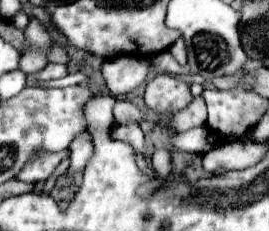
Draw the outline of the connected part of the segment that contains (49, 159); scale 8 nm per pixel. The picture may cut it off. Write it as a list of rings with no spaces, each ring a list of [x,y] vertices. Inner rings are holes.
[[[40,153],[27,163],[16,177],[20,181],[36,183],[46,181],[63,159],[63,153]]]

